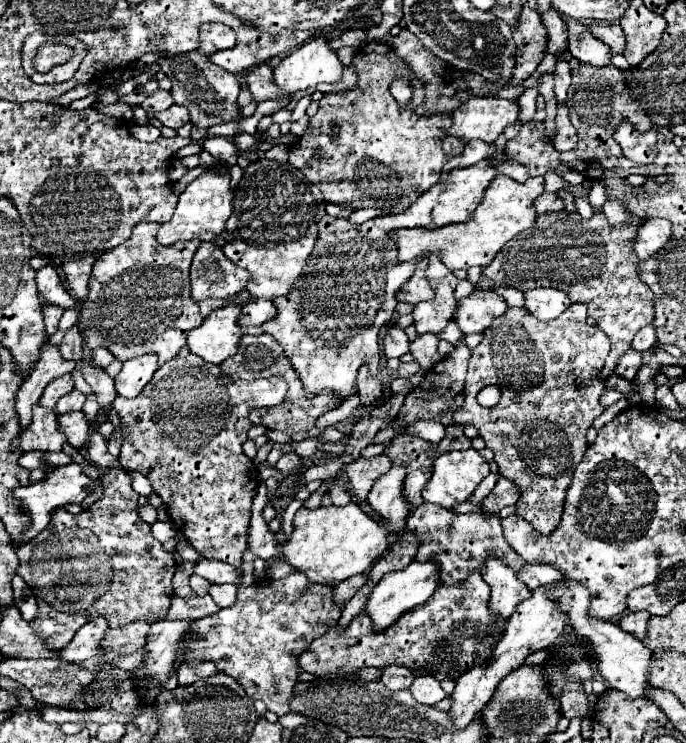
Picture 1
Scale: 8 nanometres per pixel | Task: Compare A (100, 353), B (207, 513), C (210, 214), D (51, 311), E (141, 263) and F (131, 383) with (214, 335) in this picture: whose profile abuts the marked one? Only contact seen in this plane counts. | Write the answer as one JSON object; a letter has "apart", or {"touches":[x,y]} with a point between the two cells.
{"A":"apart","B":{"touches":[204,359]},"C":"apart","D":"apart","E":{"touches":[192,329]},"F":"apart"}

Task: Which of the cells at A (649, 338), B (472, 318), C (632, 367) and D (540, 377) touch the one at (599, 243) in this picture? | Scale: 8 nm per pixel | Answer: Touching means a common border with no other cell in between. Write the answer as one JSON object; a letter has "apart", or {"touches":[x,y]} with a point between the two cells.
{"A":{"touches":[637,331]},"B":{"touches":[484,289]},"C":{"touches":[619,359]},"D":{"touches":[607,354]}}

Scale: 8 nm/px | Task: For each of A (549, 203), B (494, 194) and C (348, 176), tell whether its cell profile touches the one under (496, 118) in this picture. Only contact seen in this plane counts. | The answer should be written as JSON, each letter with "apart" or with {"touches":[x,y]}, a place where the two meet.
{"A":"apart","B":"apart","C":{"touches":[453,136]}}

